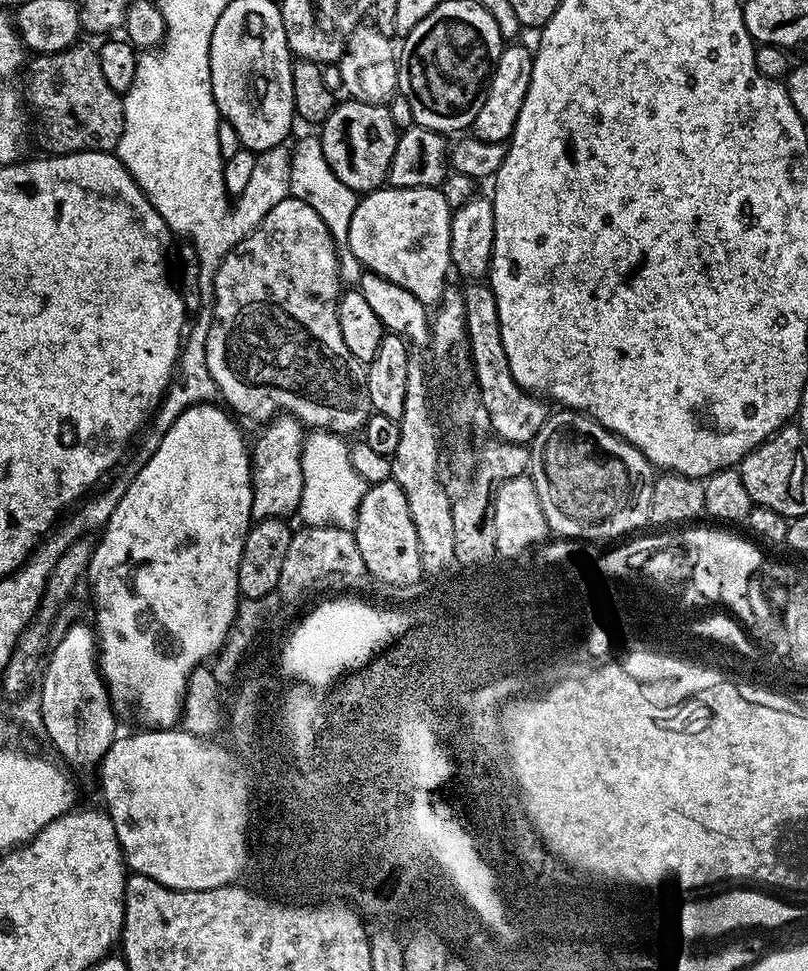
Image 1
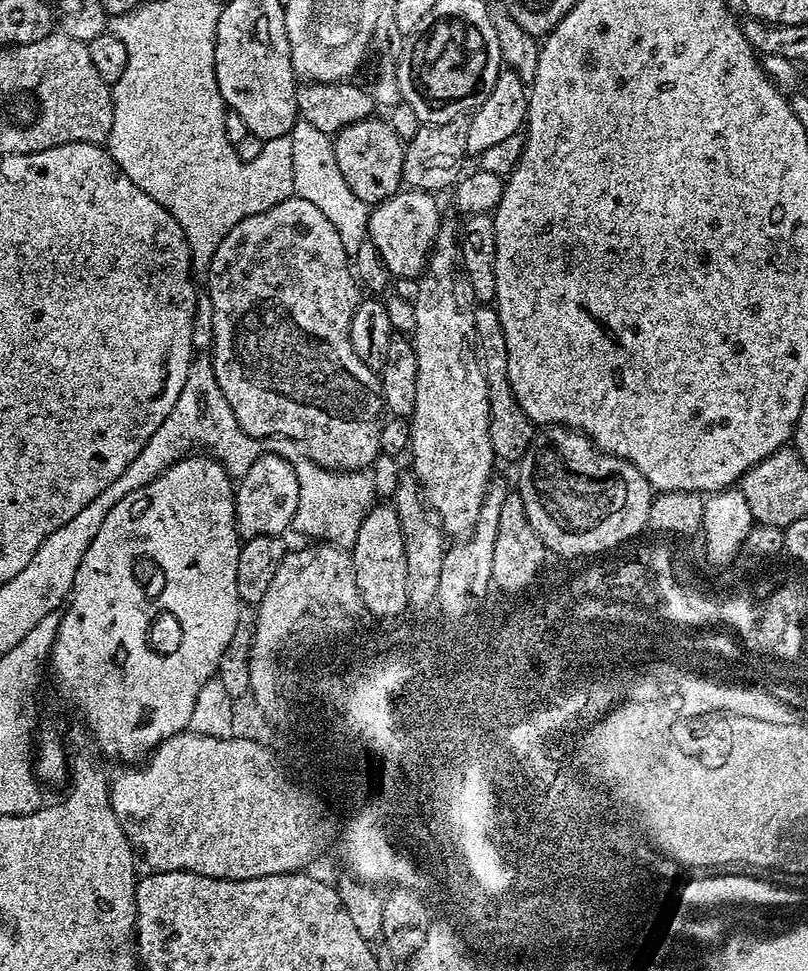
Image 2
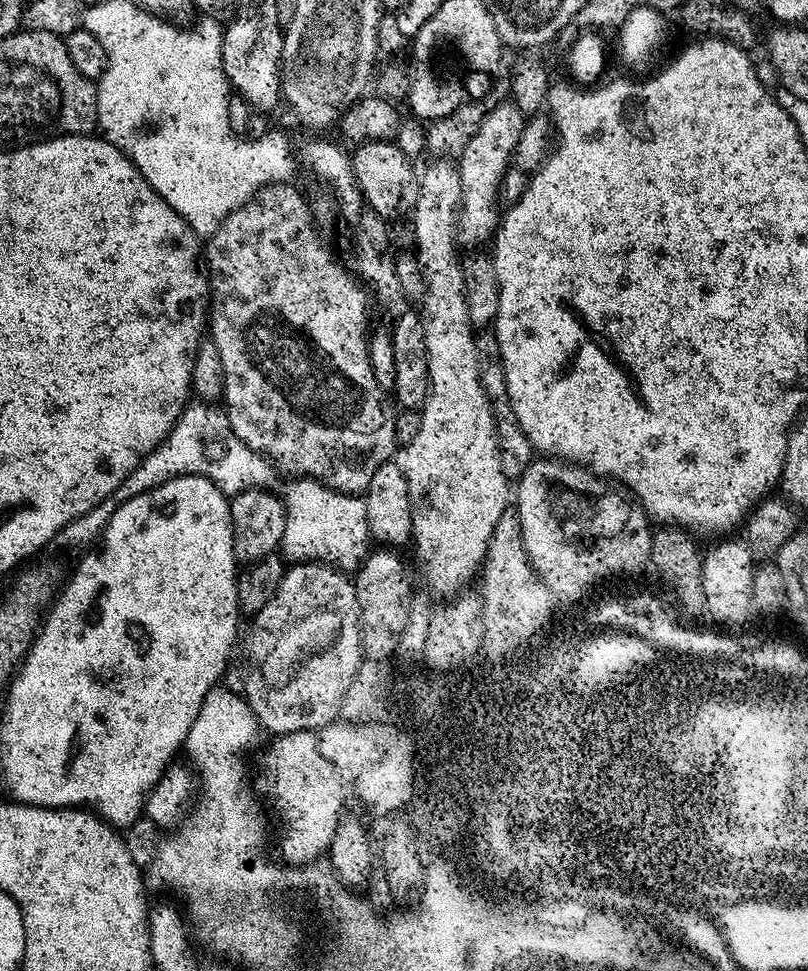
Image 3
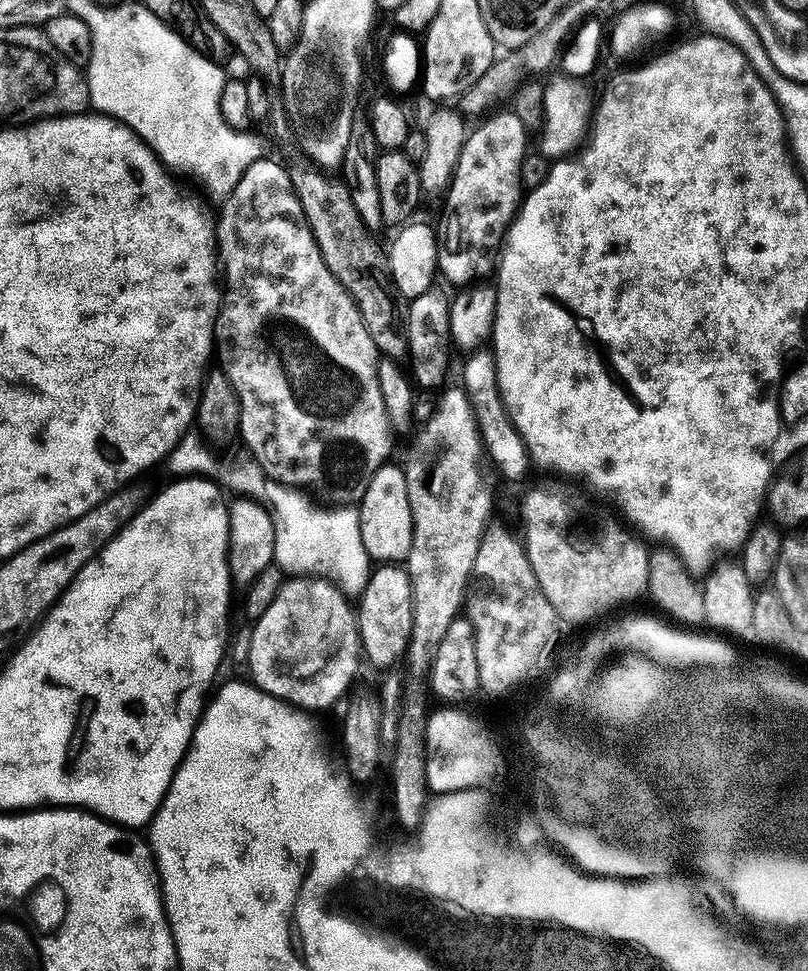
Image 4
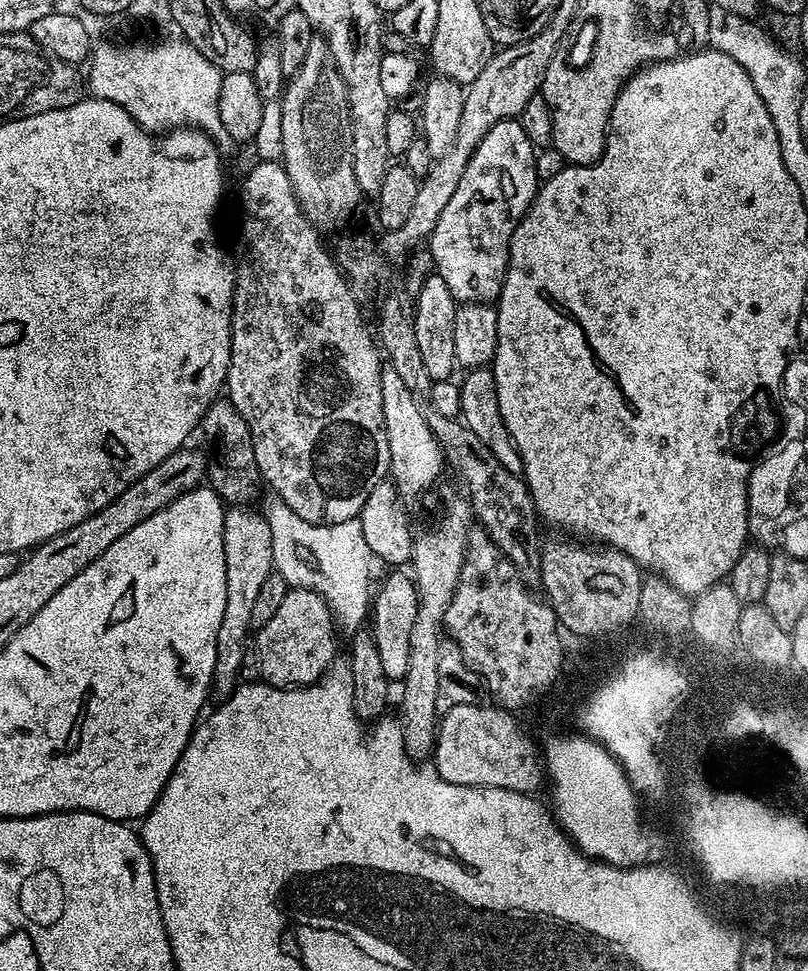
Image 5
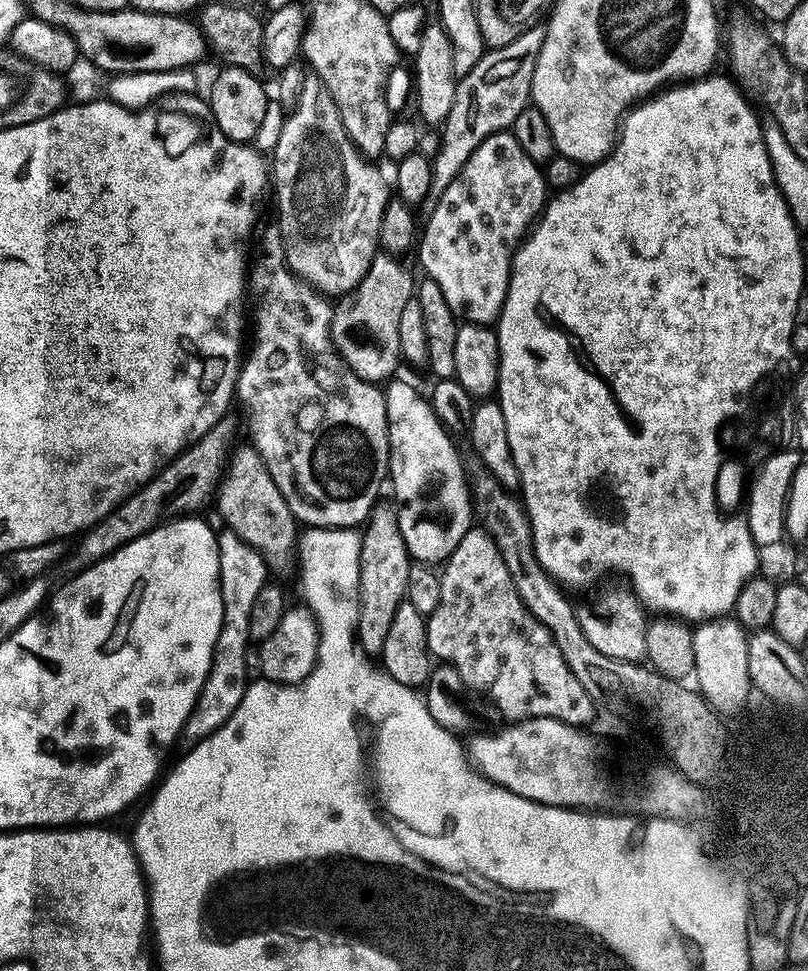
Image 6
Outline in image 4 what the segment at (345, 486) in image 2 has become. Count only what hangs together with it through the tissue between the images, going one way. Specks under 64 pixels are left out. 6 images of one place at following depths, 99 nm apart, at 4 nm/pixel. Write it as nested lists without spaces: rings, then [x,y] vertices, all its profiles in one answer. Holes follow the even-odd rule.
[[[196,430],[185,432],[166,458],[166,465],[168,464],[169,470],[173,472],[173,477],[214,478],[215,483],[223,486],[229,493],[236,492],[232,494],[258,500],[265,505],[272,513],[274,522],[272,559],[285,573],[300,574],[300,560],[308,560],[312,552],[324,552],[324,556],[336,556],[336,560],[324,560],[324,564],[332,564],[332,572],[324,568],[324,579],[332,581],[345,594],[363,592],[370,575],[370,559],[362,542],[357,509],[352,506],[329,506],[327,503],[315,504],[308,497],[311,495],[307,491],[293,488],[291,484],[280,484],[260,471],[259,464],[247,463],[243,464],[240,460],[216,460],[215,450],[196,433]],[[280,528],[296,528],[296,532],[288,536],[288,544],[280,544]],[[316,528],[320,528],[320,536],[316,536]],[[280,548],[284,548],[284,552],[280,552]],[[308,548],[312,548],[312,552],[308,552]],[[340,556],[344,556],[344,560],[340,560]]]

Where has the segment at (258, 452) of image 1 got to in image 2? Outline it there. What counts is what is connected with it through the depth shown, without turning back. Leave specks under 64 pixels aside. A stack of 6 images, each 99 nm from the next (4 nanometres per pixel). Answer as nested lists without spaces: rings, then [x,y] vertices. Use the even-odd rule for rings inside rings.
[[[274,453],[257,455],[250,470],[239,477],[234,495],[236,533],[244,540],[255,536],[284,536],[292,528],[294,510],[298,510],[298,478],[290,461]]]

